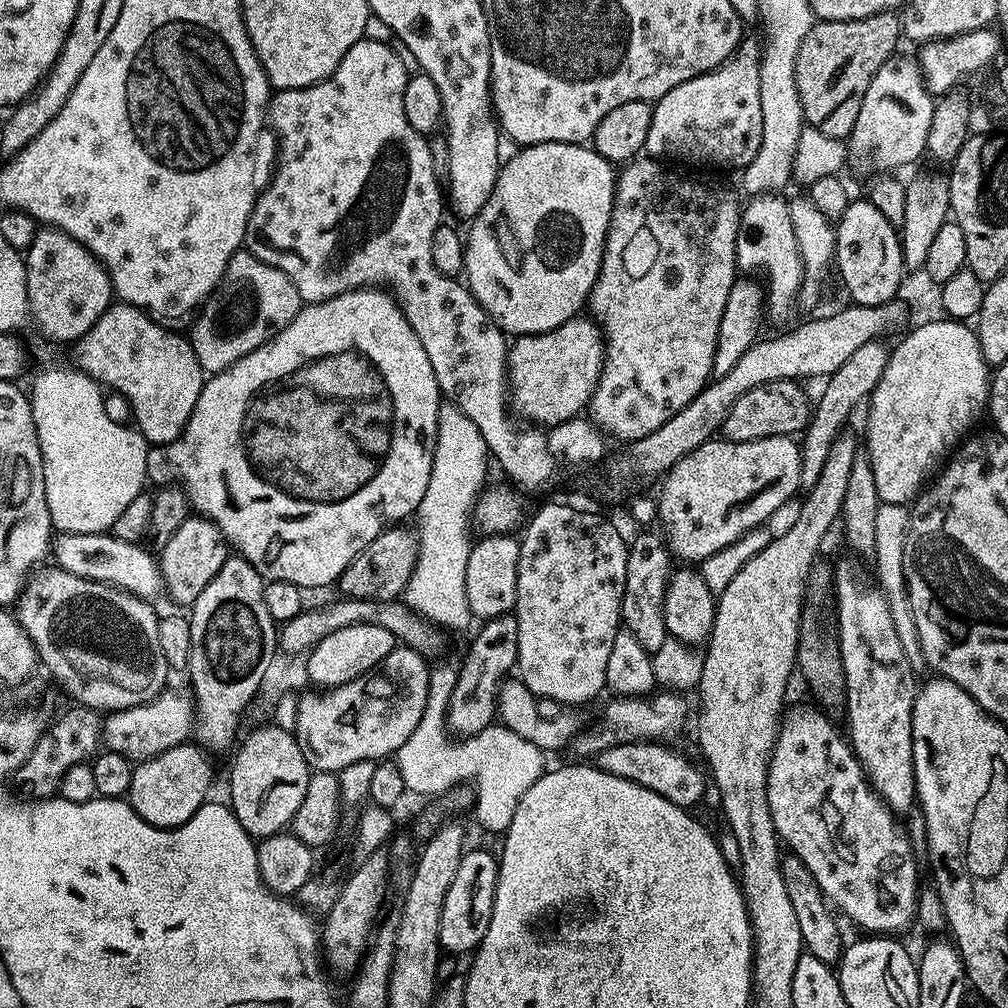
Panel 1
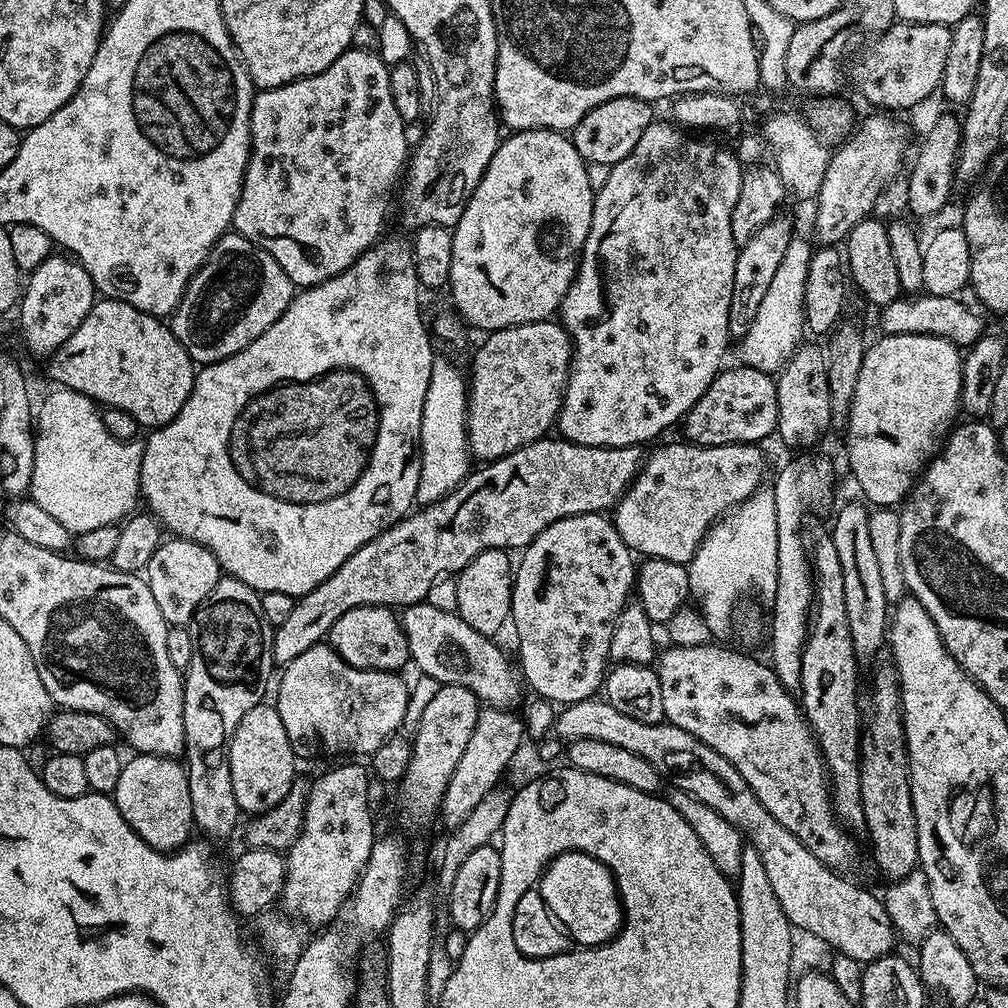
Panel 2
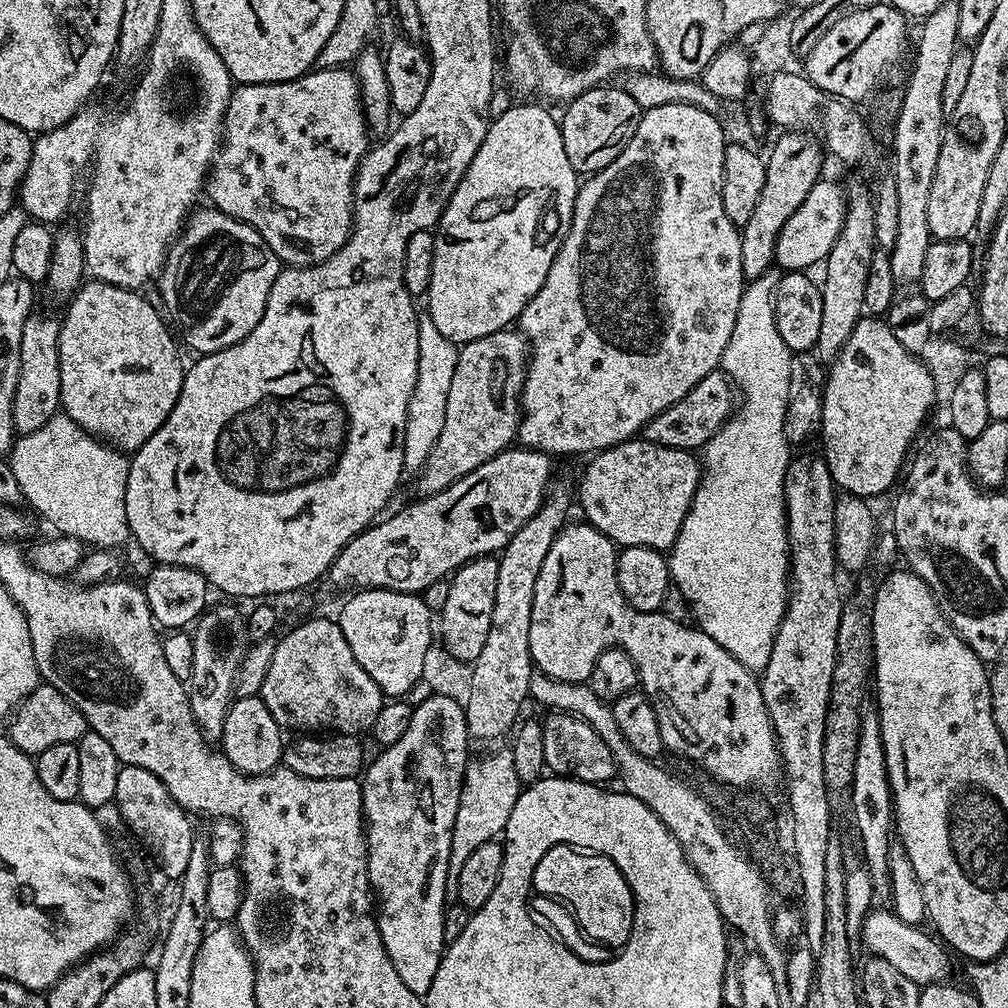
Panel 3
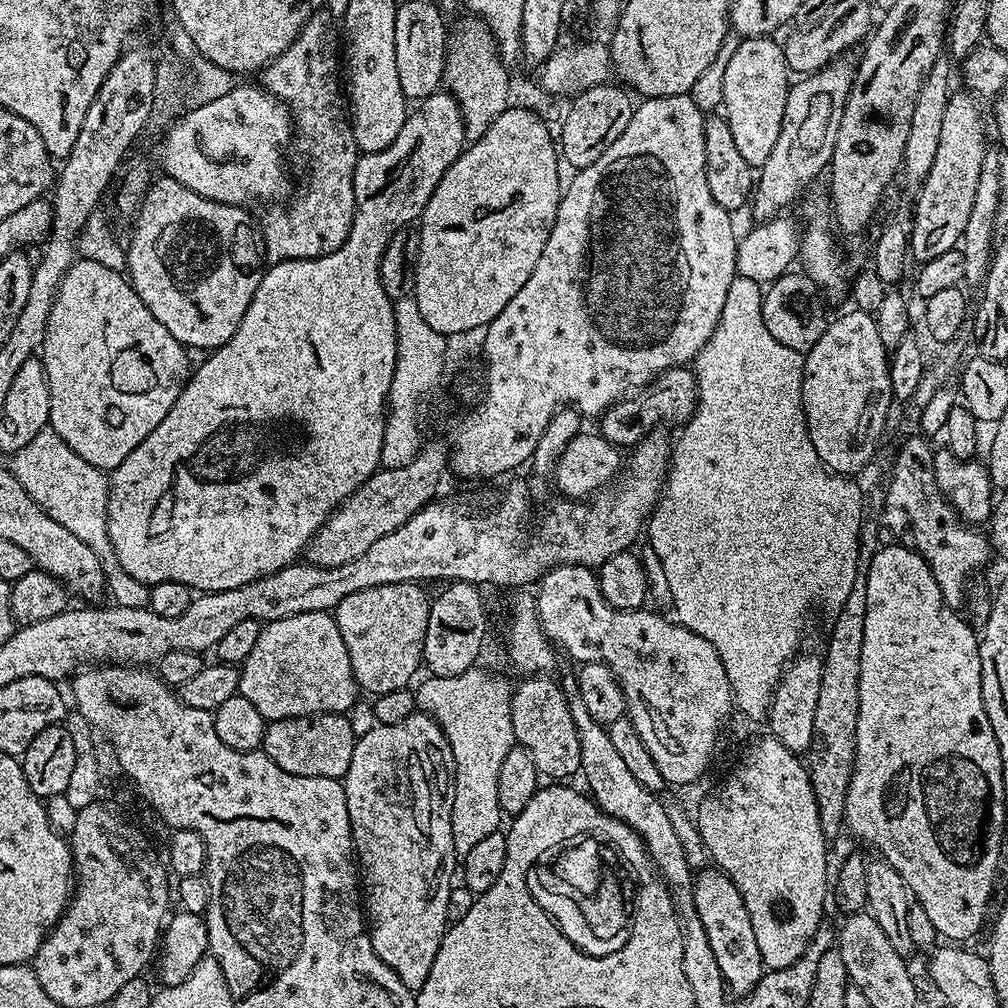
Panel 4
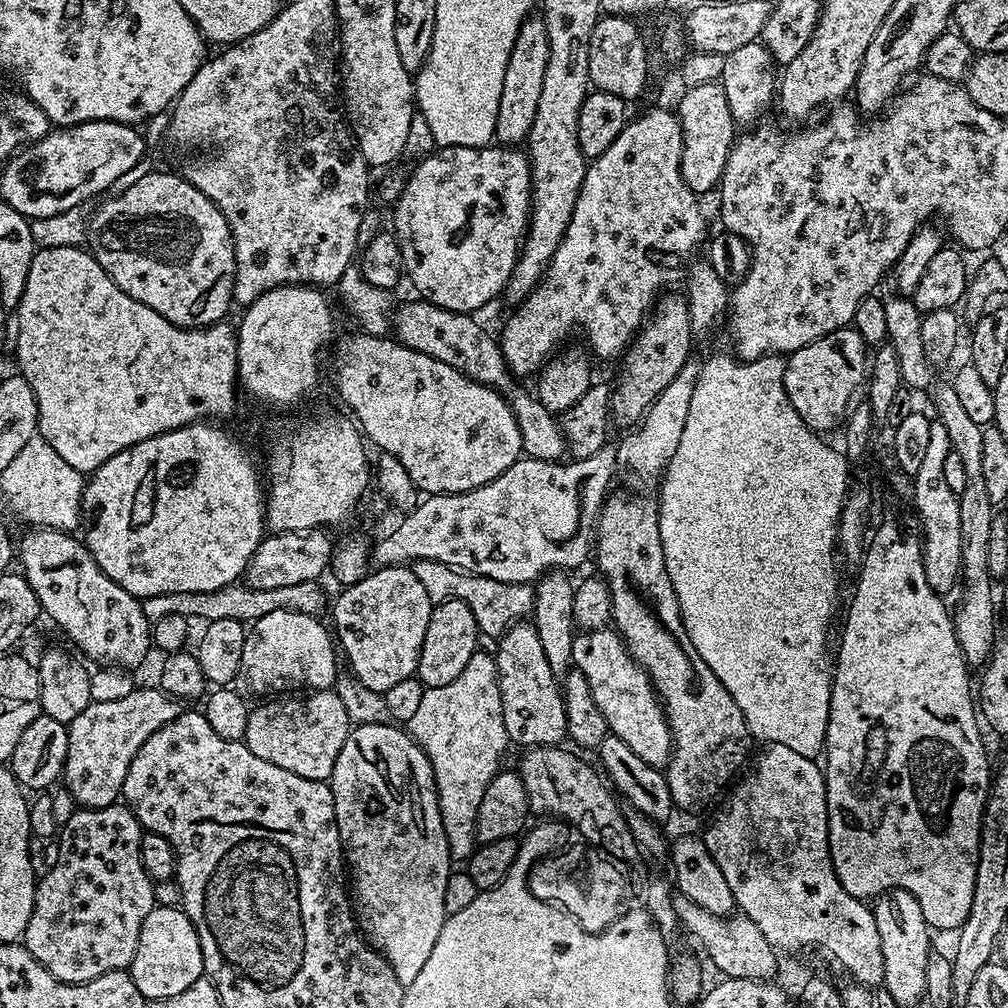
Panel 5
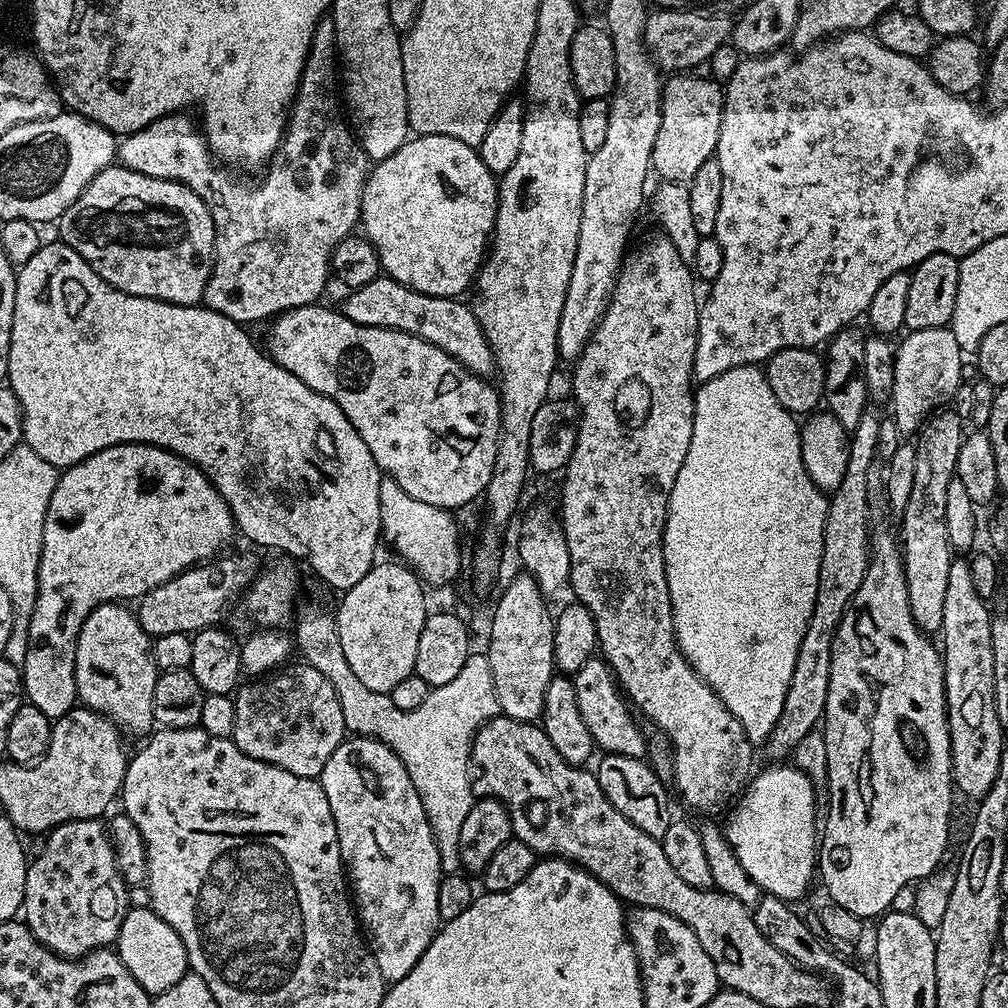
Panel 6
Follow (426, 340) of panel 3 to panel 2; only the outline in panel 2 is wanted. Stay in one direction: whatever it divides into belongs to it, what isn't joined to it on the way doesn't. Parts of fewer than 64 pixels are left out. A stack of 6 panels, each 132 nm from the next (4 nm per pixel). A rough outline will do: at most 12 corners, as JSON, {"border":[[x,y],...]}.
{"border":[[444,356],[422,402],[416,499],[468,477],[468,381]]}

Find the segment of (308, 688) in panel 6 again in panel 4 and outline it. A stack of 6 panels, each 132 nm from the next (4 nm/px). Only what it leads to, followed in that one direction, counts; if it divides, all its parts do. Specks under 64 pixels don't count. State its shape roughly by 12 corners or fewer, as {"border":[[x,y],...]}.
{"border":[[347,715],[271,721],[262,750],[290,774],[340,780]]}

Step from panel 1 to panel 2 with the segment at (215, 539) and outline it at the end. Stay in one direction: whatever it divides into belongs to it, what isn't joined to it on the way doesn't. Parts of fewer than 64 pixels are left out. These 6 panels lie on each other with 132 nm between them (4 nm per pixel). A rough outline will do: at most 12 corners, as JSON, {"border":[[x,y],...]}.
{"border":[[168,538],[146,569],[170,626],[191,625],[221,578],[209,548]]}

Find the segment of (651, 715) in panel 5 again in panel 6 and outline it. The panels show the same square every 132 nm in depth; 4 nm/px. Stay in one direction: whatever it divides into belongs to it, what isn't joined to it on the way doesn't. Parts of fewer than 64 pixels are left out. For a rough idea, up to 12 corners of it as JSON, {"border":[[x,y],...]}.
{"border":[[607,660],[572,676],[597,749],[644,760],[646,732]]}

